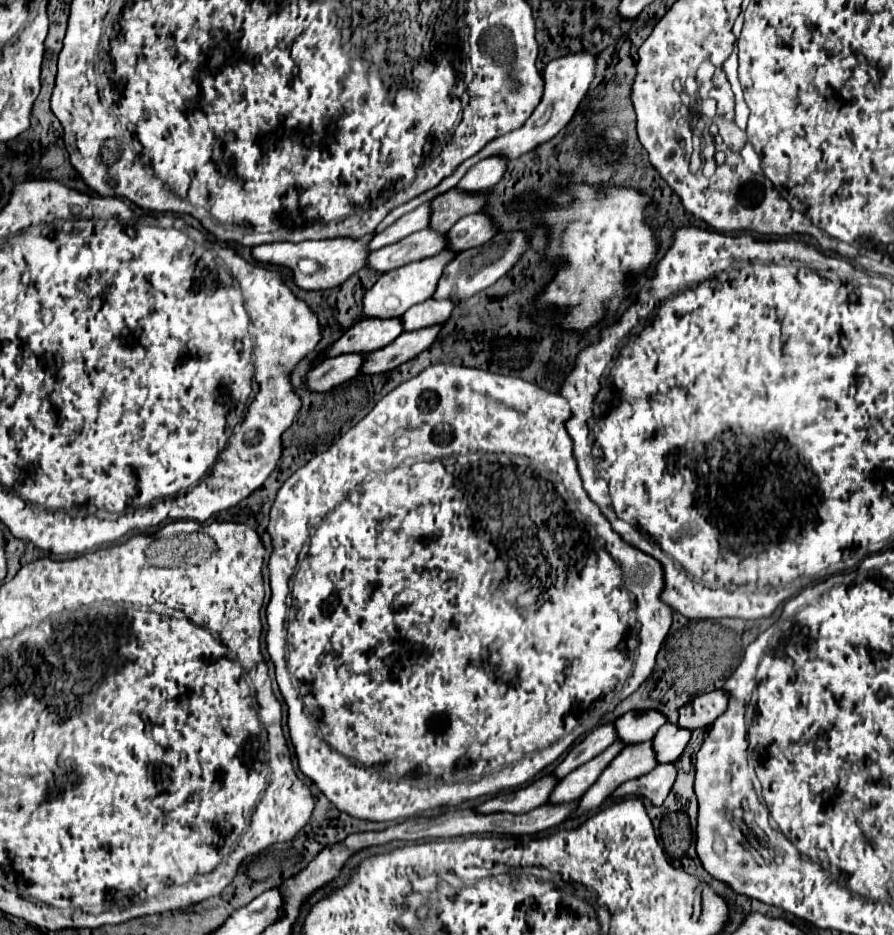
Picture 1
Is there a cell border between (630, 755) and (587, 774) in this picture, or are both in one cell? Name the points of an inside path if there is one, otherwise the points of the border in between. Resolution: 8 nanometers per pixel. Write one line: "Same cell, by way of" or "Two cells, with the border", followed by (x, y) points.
Two cells, with the border (580, 798), (597, 782), (605, 768), (621, 753), (621, 750), (626, 745)

